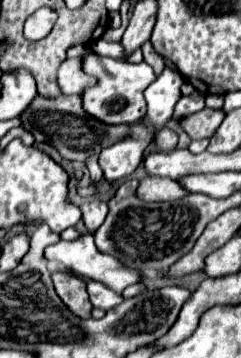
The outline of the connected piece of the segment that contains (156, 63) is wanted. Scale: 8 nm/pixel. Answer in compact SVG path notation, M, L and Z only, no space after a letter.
M148 41L148 43L144 43L144 47L140 47L140 49L142 49L142 53L144 53L144 63L148 63L148 65L154 69L154 73L160 75L162 69L164 69L164 59L162 59L158 53L154 53L152 43Z

